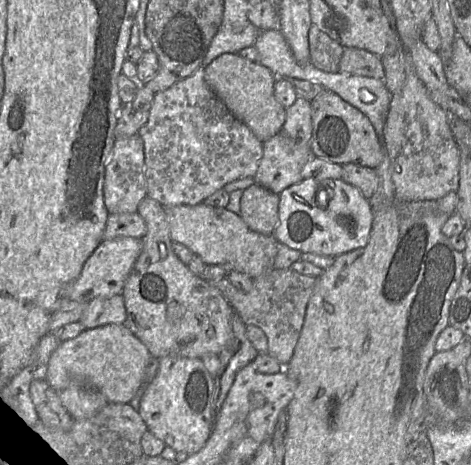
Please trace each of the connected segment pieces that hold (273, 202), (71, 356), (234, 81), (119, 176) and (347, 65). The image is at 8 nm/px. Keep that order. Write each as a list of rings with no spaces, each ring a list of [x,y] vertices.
[[[254,182],[242,194],[240,215],[251,230],[274,234],[279,222],[279,200],[279,194]]]
[[[125,324],[85,329],[78,336],[60,342],[53,351],[46,367],[46,380],[57,391],[67,388],[75,381],[81,381],[98,390],[109,403],[127,404],[145,386],[145,372],[151,357],[147,347]]]
[[[224,53],[204,67],[204,79],[228,110],[265,142],[282,131],[286,108],[274,95],[276,76],[259,62],[242,58],[238,53]]]
[[[137,133],[127,138],[116,139],[105,172],[104,201],[108,212],[110,214],[135,213],[146,196],[143,138]]]
[[[343,48],[339,71],[336,73],[366,76],[380,80],[385,78],[381,58],[367,50],[358,48]]]

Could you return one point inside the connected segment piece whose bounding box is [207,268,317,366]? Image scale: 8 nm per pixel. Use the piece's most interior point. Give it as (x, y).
(277, 303)

